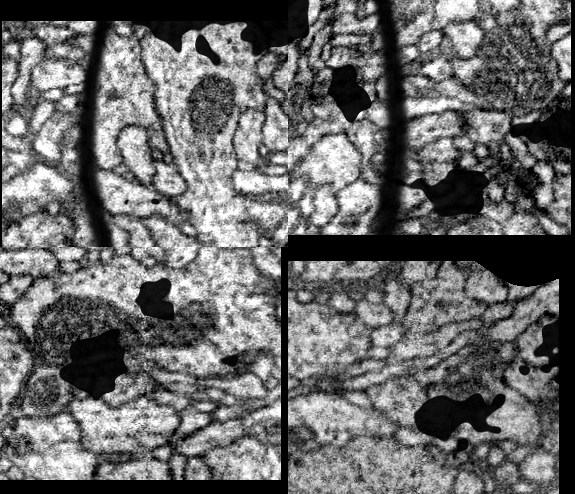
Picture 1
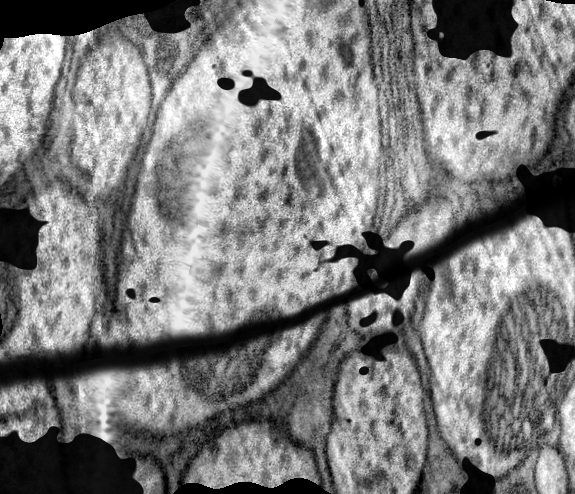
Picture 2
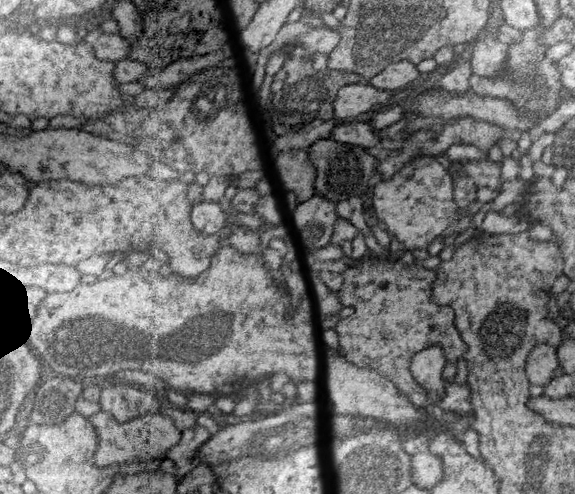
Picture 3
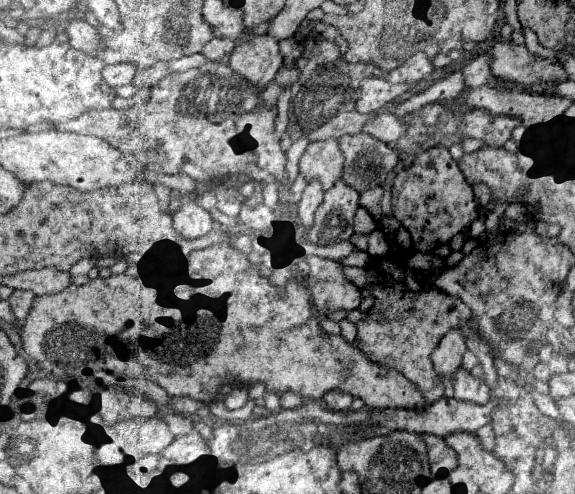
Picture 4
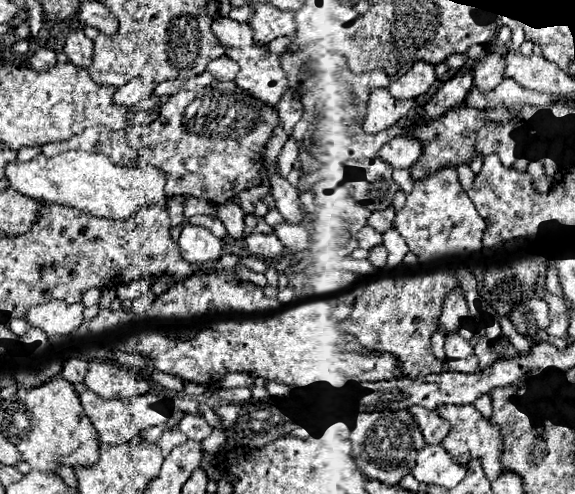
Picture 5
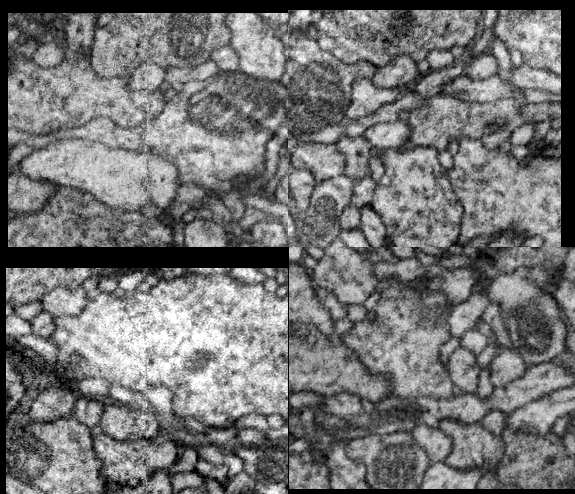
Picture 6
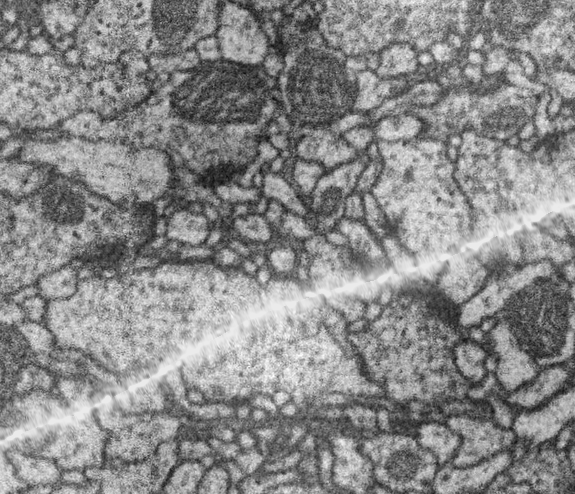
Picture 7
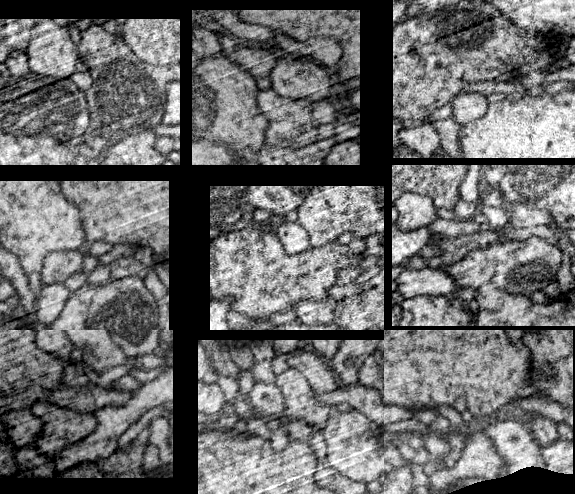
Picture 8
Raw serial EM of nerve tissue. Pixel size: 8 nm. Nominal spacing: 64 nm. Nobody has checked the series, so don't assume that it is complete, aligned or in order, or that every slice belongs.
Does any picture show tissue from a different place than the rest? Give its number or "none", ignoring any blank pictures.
2

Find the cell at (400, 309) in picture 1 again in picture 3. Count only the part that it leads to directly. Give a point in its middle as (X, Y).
(124, 10)

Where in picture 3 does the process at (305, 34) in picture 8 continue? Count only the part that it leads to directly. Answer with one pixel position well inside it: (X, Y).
(215, 334)

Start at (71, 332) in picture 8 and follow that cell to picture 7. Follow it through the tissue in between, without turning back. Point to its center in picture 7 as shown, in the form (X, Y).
(516, 368)

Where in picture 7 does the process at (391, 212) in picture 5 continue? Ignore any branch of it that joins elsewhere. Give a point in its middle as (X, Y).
(365, 181)

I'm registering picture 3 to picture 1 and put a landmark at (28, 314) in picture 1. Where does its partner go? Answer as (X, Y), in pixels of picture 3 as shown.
(39, 326)

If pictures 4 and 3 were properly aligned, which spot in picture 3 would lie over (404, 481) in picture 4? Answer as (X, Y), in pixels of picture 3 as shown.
(378, 486)

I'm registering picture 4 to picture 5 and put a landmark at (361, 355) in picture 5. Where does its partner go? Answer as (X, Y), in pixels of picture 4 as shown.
(366, 376)

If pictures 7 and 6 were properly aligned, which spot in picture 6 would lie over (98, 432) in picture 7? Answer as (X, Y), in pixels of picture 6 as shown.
(94, 458)

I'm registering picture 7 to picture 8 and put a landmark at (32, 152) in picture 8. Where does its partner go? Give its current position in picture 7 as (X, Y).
(225, 138)

